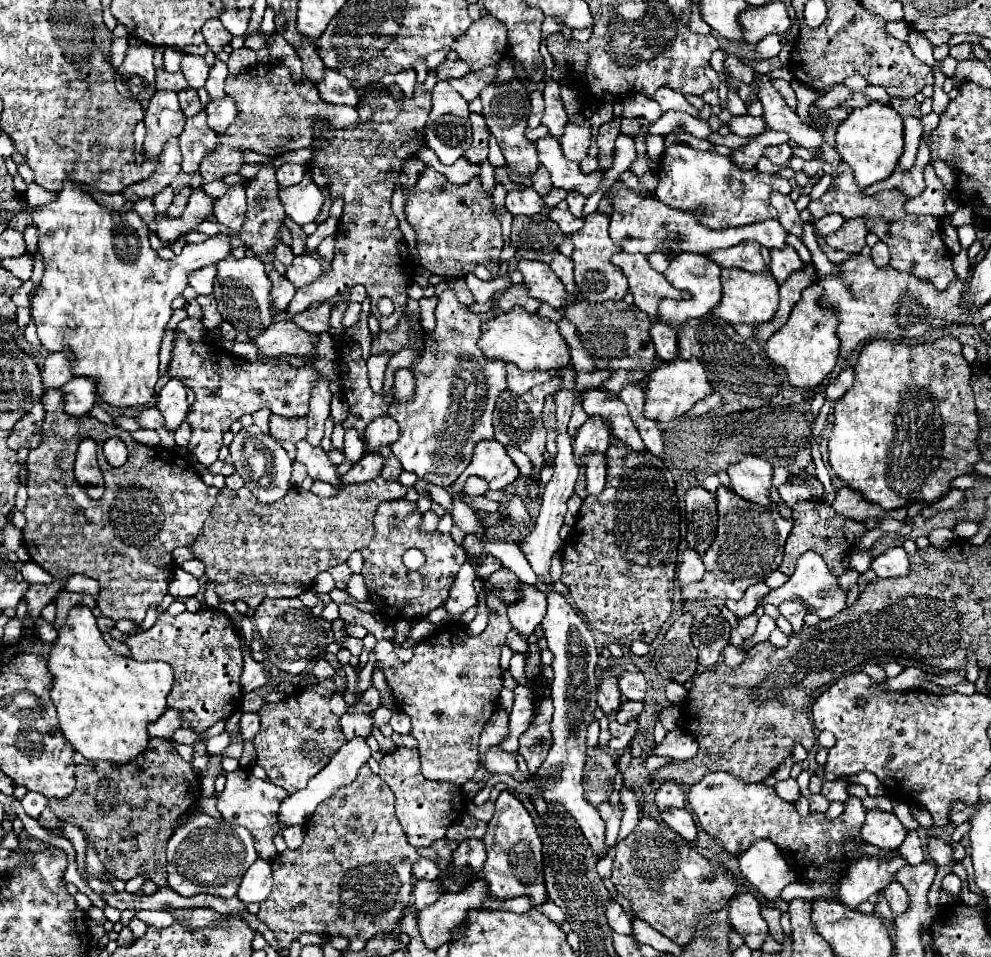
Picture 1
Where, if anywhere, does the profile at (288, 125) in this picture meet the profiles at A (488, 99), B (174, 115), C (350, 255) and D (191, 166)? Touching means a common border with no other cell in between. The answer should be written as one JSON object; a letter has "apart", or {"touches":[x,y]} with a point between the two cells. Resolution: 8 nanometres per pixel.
{"A":"apart","B":"apart","C":{"touches":[313,132]},"D":{"touches":[210,153]}}

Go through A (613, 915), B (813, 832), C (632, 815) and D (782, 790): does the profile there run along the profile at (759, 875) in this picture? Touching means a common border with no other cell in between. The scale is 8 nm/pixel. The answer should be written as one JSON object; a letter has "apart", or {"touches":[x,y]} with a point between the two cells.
{"A":"apart","B":{"touches":[763,838]},"C":"apart","D":"apart"}

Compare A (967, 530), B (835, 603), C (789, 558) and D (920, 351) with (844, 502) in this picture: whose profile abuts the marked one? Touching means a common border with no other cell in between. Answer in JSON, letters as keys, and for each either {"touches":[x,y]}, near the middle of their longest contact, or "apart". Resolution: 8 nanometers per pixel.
{"A":"apart","B":"apart","C":{"touches":[844,515]},"D":{"touches":[873,502]}}

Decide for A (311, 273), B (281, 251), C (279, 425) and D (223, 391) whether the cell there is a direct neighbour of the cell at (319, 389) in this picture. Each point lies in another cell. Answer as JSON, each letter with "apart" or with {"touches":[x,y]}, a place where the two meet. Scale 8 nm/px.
{"A":"apart","B":"apart","C":{"touches":[306,428]},"D":{"touches":[309,396]}}

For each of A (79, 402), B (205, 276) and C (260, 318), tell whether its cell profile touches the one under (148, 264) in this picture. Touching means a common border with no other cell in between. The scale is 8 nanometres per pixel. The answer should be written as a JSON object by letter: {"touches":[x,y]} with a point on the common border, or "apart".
{"A":{"touches":[92,380]},"B":{"touches":[199,268]},"C":{"touches":[223,258]}}

